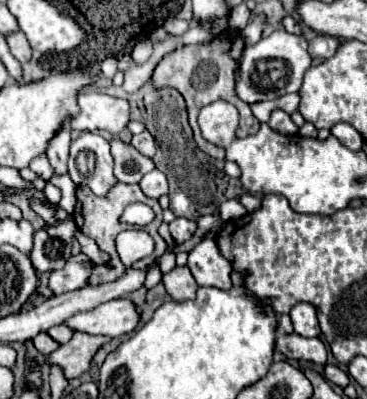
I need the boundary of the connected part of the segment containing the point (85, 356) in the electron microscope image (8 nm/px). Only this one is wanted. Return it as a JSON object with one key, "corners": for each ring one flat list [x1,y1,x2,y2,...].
{"corners":[[75,332,67,344,59,346,53,354,47,356,47,362,61,366,65,372,65,378,73,380,89,368,89,362,95,356,95,352,107,342,111,342,109,336,93,336,93,334]]}

